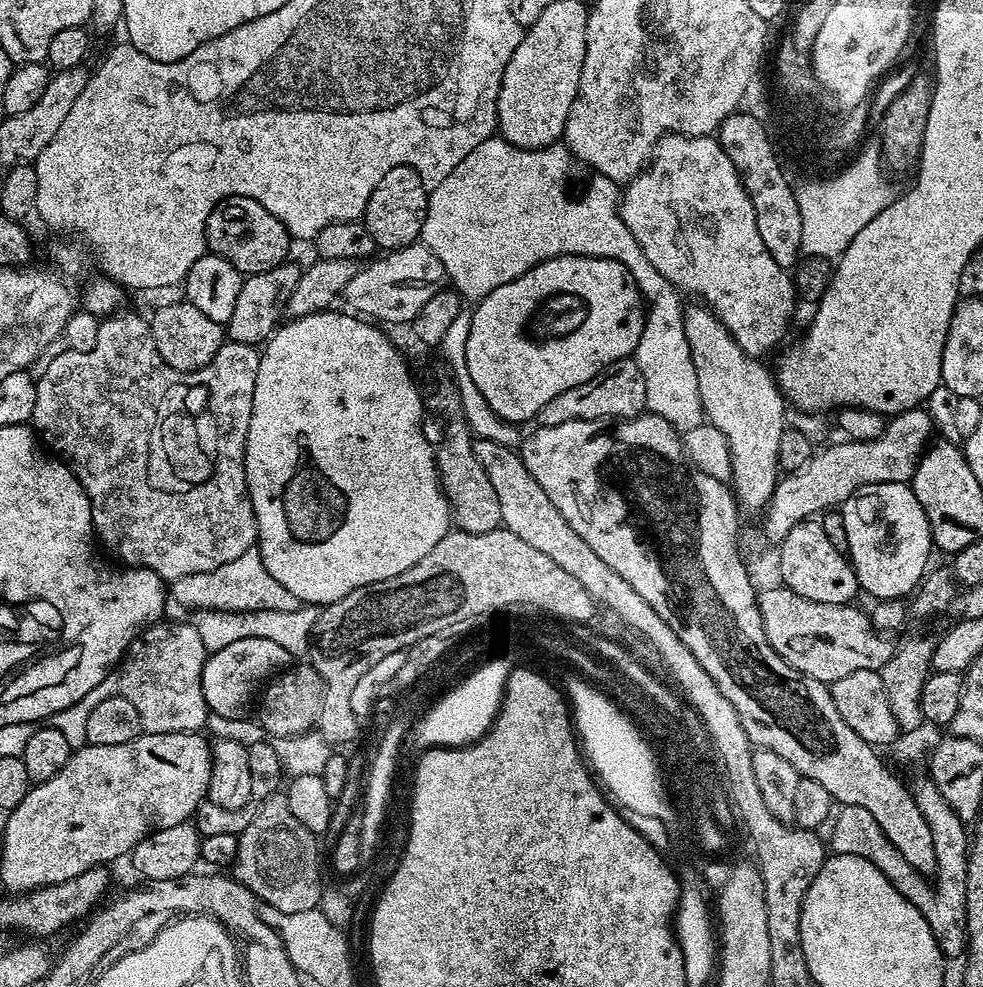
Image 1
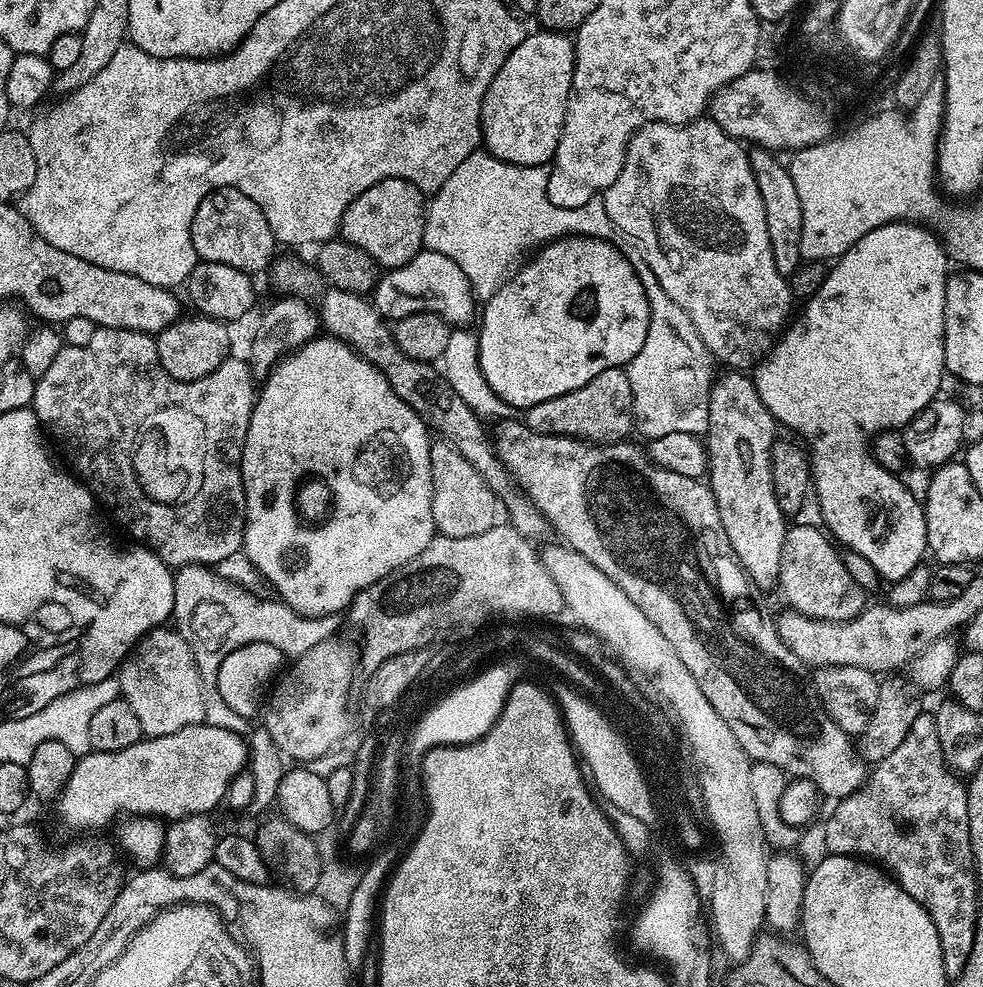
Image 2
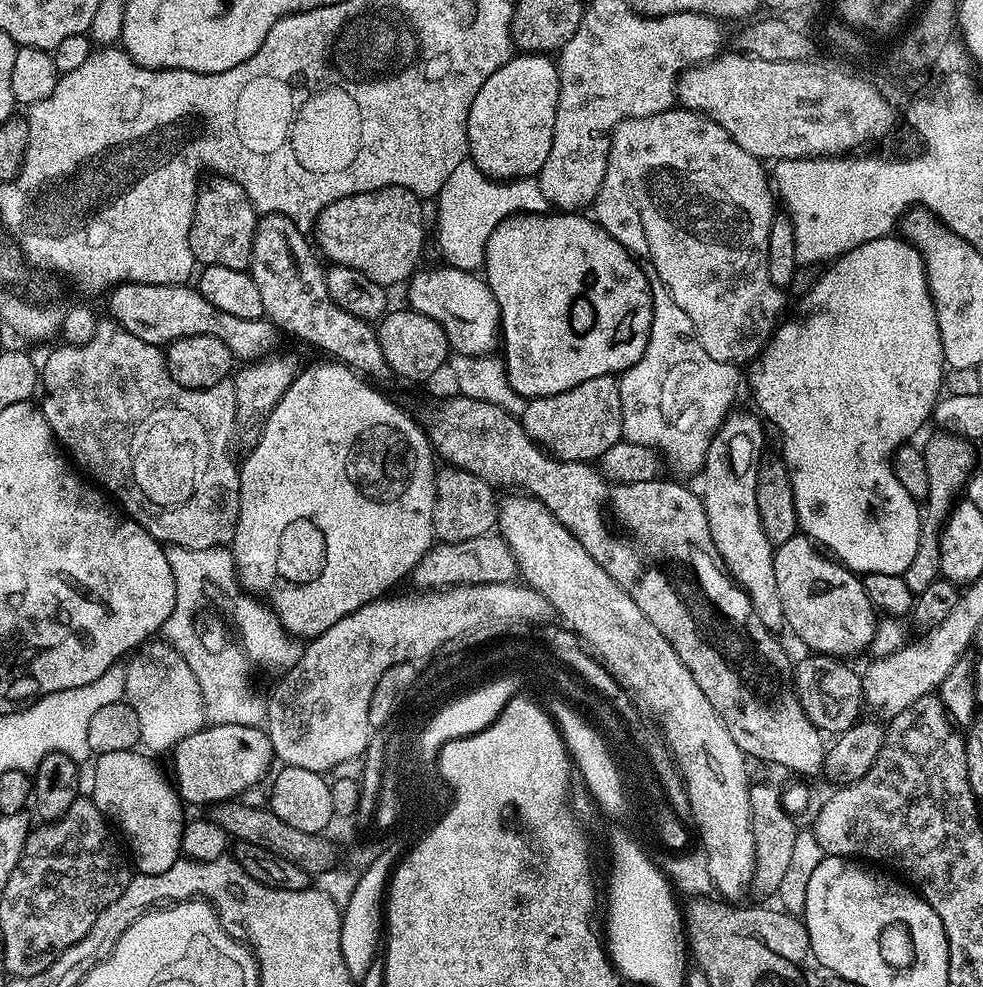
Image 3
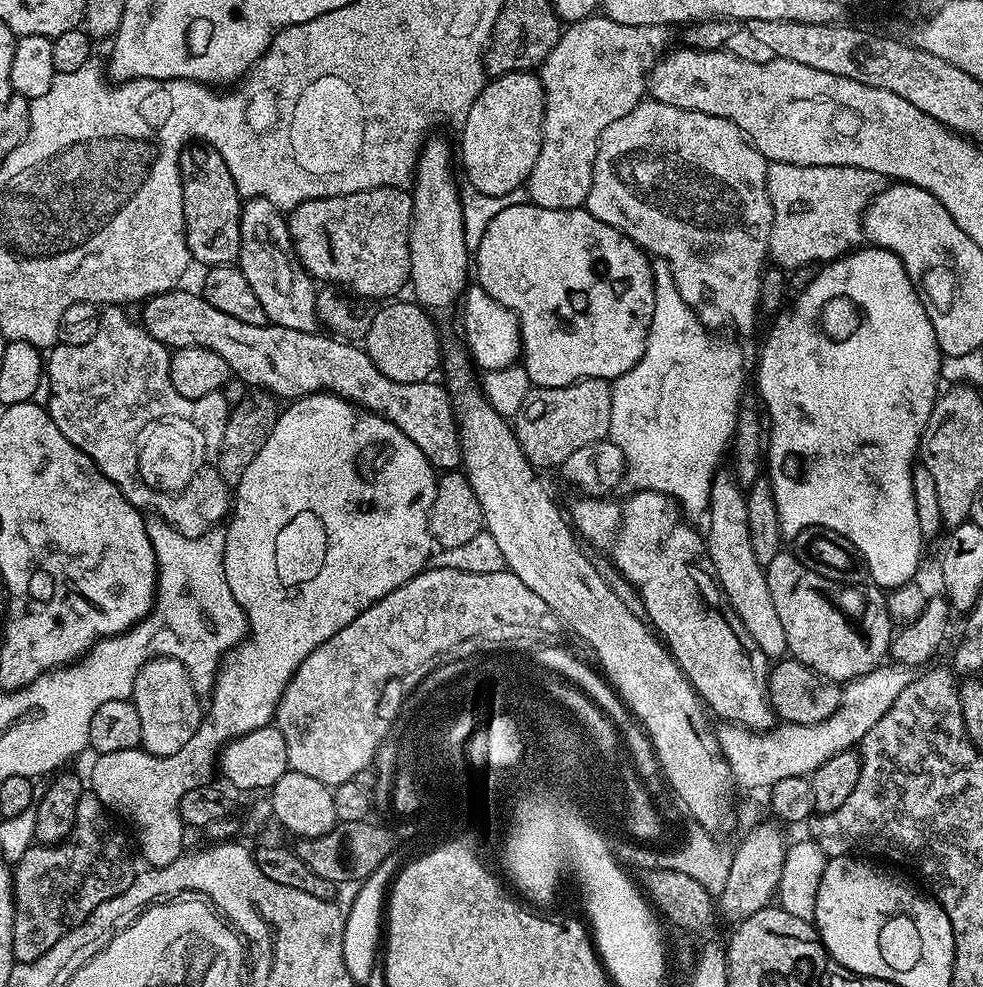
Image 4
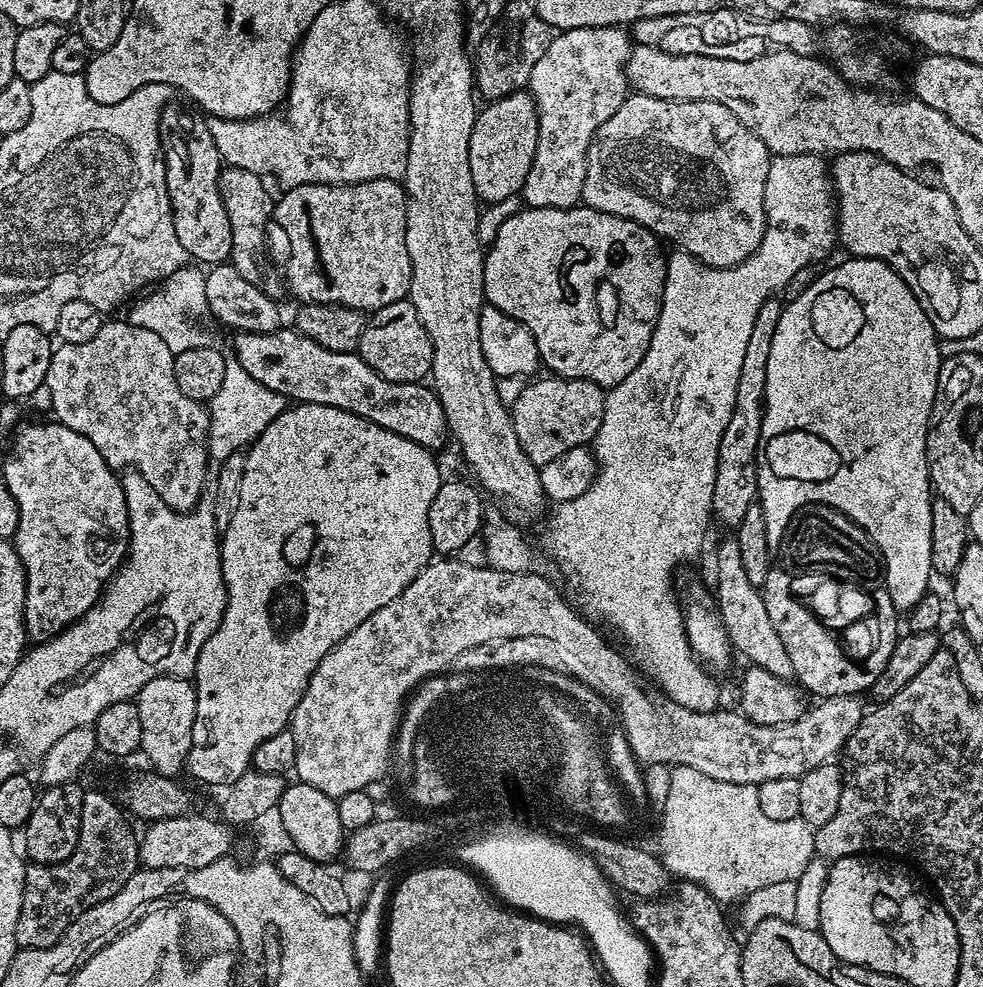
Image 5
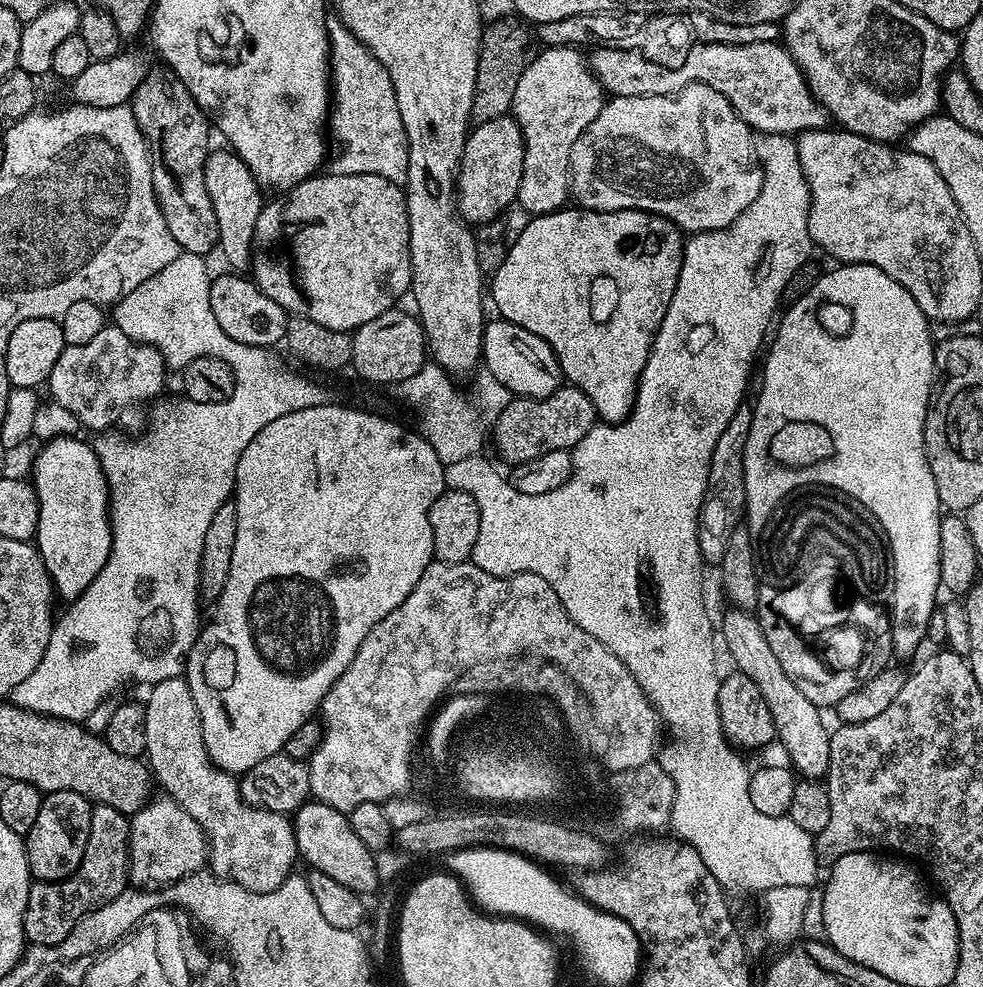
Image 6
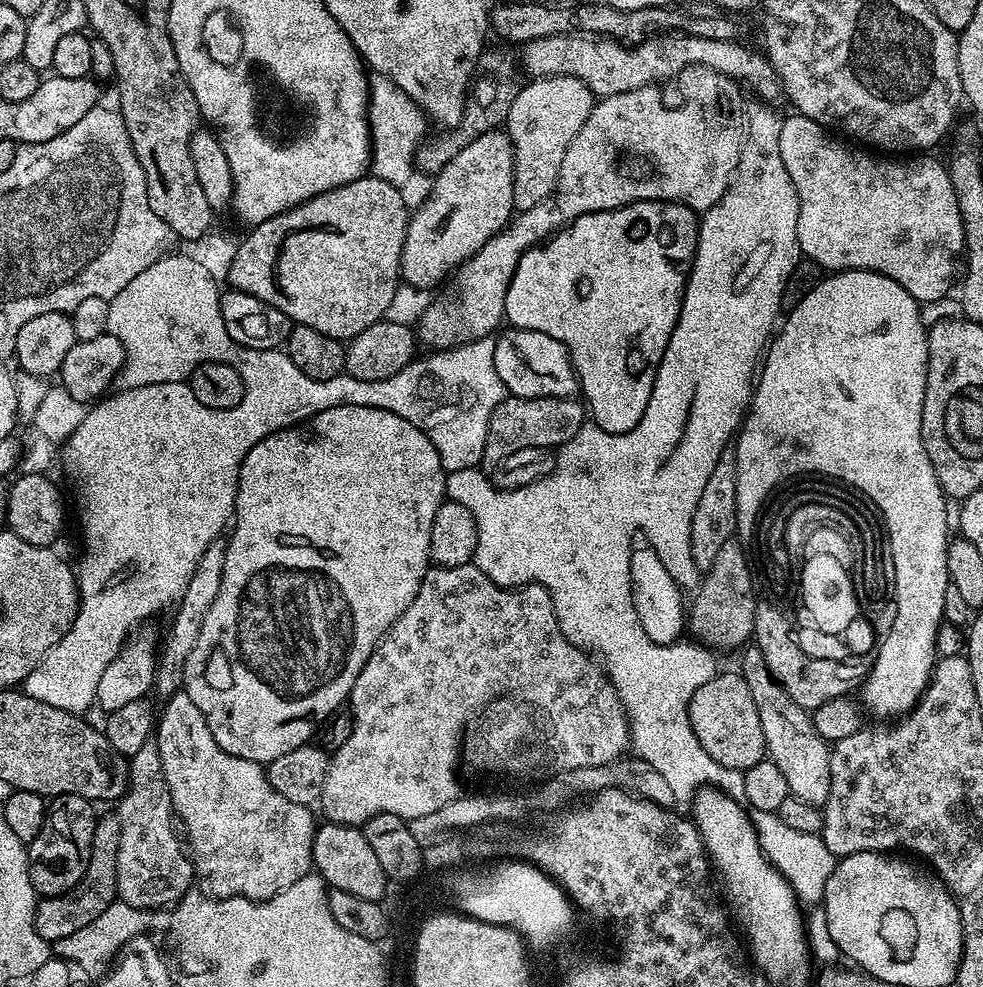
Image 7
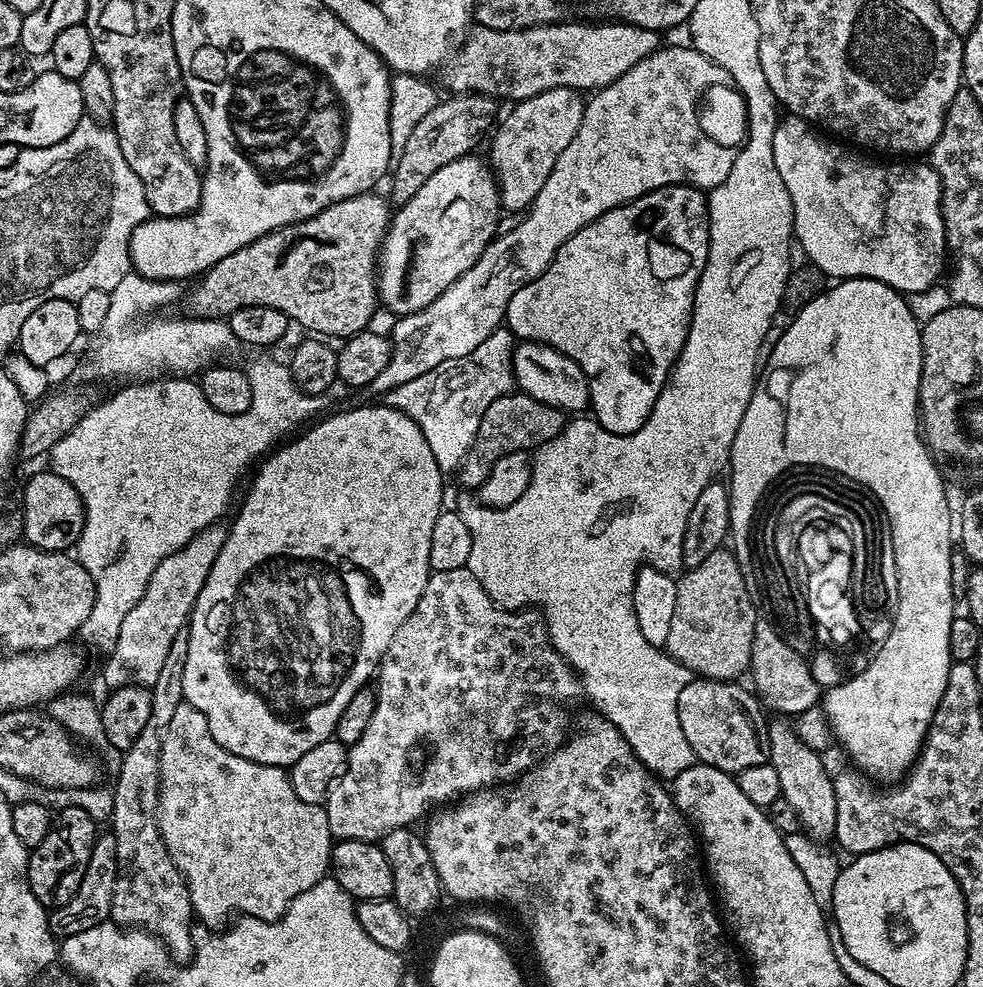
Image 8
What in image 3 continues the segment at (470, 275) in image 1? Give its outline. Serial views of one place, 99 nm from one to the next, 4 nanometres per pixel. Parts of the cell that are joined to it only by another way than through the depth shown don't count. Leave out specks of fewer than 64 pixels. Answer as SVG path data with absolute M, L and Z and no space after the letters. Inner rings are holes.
M466 159L446 178L436 204L436 244L447 263L467 272L483 269L487 242L504 220L521 214L544 214L550 205L544 199L539 179L494 180ZM643 261L642 267L652 291L652 325L642 358L619 377L623 439L655 448L667 459L669 456L673 466L680 472L699 473L703 469L706 450L710 450L714 434L722 426L729 412L733 411L735 404L732 403L736 400L736 387L740 384L741 369L734 364L712 360L710 354L702 350L702 346L696 341L696 331L690 318L686 318L686 314L678 307L678 302L670 298L670 290L666 290L662 278L658 278L654 262Z

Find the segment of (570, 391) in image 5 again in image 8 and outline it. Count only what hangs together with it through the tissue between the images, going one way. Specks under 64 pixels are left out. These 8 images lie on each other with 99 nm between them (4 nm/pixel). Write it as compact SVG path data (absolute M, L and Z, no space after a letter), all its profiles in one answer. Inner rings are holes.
M513 390L506 396L500 396L490 406L486 406L486 414L482 414L482 422L478 426L478 434L472 443L472 449L458 469L458 477L468 490L479 489L486 482L494 462L506 454L515 452L528 452L535 450L540 445L550 442L566 423L565 413L560 409L538 402L534 398L525 396L519 390Z

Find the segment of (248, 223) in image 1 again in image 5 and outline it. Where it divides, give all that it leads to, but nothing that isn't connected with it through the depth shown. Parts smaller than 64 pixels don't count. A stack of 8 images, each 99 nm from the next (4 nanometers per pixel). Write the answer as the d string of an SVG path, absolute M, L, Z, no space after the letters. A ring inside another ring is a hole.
M184 108L167 109L162 120L162 163L164 181L172 207L174 218L174 234L178 234L178 242L182 242L185 257L192 256L204 266L223 264L232 255L232 235L230 234L230 218L226 218L226 206L220 197L220 174L222 161L216 139L210 134L208 120L195 111L187 112Z

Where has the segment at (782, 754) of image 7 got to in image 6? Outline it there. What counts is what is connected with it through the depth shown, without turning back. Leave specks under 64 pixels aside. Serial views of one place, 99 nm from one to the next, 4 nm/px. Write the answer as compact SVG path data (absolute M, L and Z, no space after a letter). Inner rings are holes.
M748 610L731 611L726 613L724 621L721 624L719 621L718 624L723 651L725 648L729 658L736 663L733 664L735 671L746 674L746 678L750 678L750 682L758 686L776 727L778 744L784 747L784 752L788 755L787 763L801 777L827 777L830 762L830 728L824 725L824 720L820 717L823 716L821 709L817 708L814 702L810 702L810 698L805 698L799 692L798 686L790 682L790 678L786 678L786 670L782 670L778 657L770 651L770 642L766 642L766 634L762 634L762 626L757 622L755 615Z

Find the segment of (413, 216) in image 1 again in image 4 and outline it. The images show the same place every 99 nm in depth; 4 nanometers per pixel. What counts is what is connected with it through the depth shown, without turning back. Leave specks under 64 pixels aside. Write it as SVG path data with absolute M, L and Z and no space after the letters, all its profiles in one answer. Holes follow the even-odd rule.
M375 188L369 192L346 194L334 198L318 198L302 202L296 210L300 221L306 224L321 224L324 232L312 232L306 243L297 245L299 263L309 274L324 264L328 275L327 283L332 286L343 286L357 296L366 296L377 302L392 298L400 287L410 280L410 230L412 229L412 193L404 188Z

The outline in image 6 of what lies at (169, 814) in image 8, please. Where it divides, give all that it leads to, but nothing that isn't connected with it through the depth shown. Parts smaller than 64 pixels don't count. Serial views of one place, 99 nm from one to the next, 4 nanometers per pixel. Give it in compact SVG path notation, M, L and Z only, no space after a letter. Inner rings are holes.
M177 678L175 680L163 680L157 684L151 685L152 692L146 699L144 704L144 713L146 714L146 746L144 751L146 753L146 763L150 769L151 775L161 784L163 791L171 796L173 800L180 803L186 811L190 814L190 818L194 818L194 822L200 824L200 828L204 831L204 839L208 841L208 859L206 861L207 867L210 869L213 876L221 880L230 880L232 883L242 886L251 892L273 892L278 886L282 886L282 882L287 876L293 875L295 864L298 864L298 853L296 851L296 829L293 821L289 819L285 813L271 812L268 808L259 808L253 804L248 804L240 797L240 785L237 777L231 772L223 772L221 768L216 767L208 756L208 751L204 745L202 738L202 726L200 725L200 715L196 709L194 698L188 689L187 679Z

